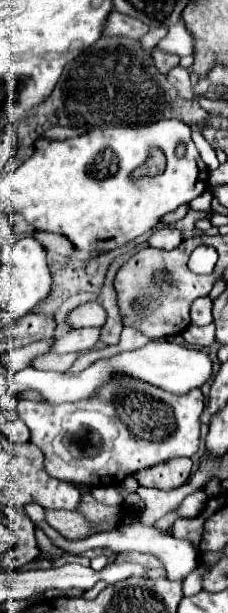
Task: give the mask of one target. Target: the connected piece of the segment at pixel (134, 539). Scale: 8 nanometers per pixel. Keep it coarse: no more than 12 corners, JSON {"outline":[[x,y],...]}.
{"outline":[[45,521],[35,526],[64,551],[87,548],[159,554],[169,580],[183,580],[197,566],[197,552],[141,522],[70,541]]}

